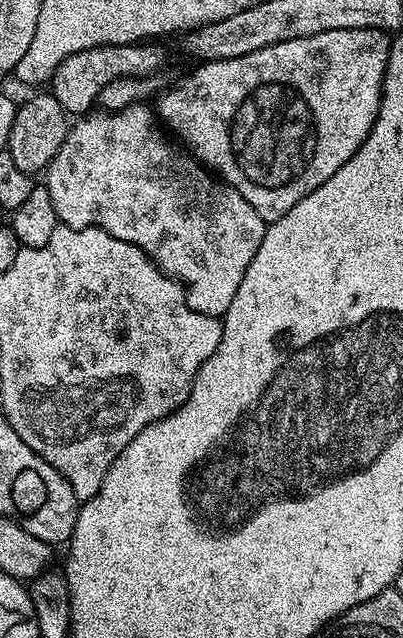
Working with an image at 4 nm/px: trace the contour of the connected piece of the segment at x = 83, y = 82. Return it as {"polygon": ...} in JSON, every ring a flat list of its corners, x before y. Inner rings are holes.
{"polygon":[[135,43,133,45,101,45,88,51,80,51,56,67,53,81,49,82,49,92,64,107,67,114,85,115,95,108,103,87,114,79,125,77,151,77,165,70,166,49,162,43]]}

